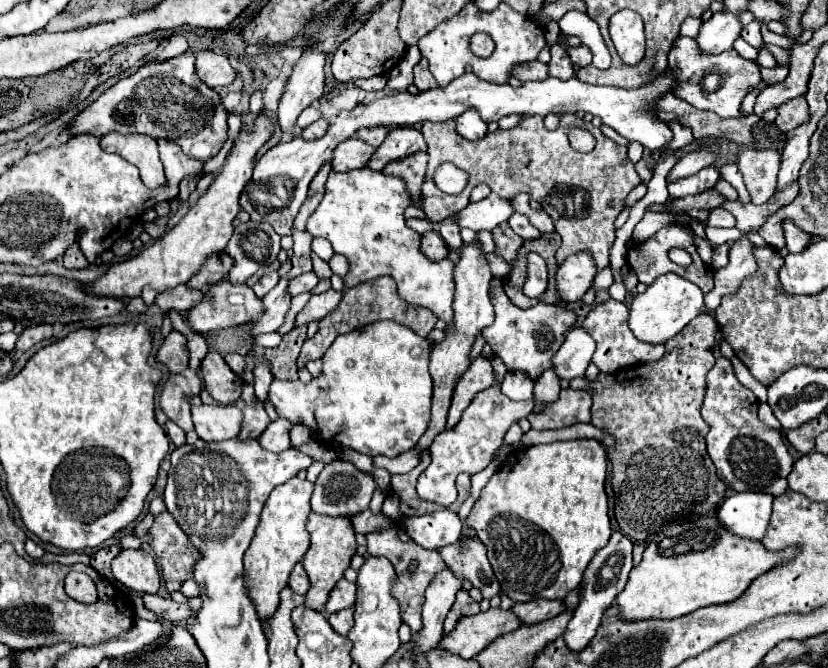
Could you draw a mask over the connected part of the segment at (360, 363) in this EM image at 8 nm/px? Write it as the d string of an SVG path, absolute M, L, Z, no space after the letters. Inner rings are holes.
M384 320L384 322L374 322L374 324L368 324L360 330L354 330L354 332L348 332L344 336L338 336L334 340L334 344L328 348L328 352L324 354L322 362L324 362L324 368L322 368L322 376L320 378L314 378L312 382L308 384L302 384L300 380L294 380L294 382L284 382L284 380L274 380L270 384L270 394L268 394L268 400L276 406L278 410L278 416L282 418L288 418L296 424L304 424L308 426L314 434L318 434L316 438L322 442L322 444L334 444L338 442L340 446L346 446L346 448L352 448L356 452L362 452L362 454L368 454L368 456L376 456L376 454L384 454L384 456L398 456L402 452L408 452L410 448L416 446L418 438L424 434L426 426L428 426L428 420L430 420L430 400L432 400L432 378L428 374L428 358L430 358L430 342L426 338L420 338L416 332L412 332L410 328L406 326L400 326L392 320Z

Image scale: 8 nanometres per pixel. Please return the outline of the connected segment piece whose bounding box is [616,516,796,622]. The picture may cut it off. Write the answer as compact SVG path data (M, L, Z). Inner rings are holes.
M714 516L668 526L648 542L642 562L632 568L628 586L616 598L618 620L672 620L704 606L732 602L754 578L786 562L792 554L796 550L768 552L758 540L738 538L722 528Z

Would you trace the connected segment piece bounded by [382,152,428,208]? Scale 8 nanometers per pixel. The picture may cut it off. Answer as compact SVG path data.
M418 152L408 158L402 158L398 162L390 162L382 172L384 174L394 174L400 176L406 182L406 190L410 192L410 200L414 208L422 208L420 202L420 184L424 184L426 178L426 164L428 164L428 154Z

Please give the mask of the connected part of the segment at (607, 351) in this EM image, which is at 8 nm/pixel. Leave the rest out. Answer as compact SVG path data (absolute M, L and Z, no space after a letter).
M606 300L590 310L590 314L584 318L582 326L592 334L596 340L596 352L592 356L592 362L600 368L600 372L616 372L640 362L658 360L664 354L664 344L648 344L640 342L632 330L628 328L628 306L618 300Z

